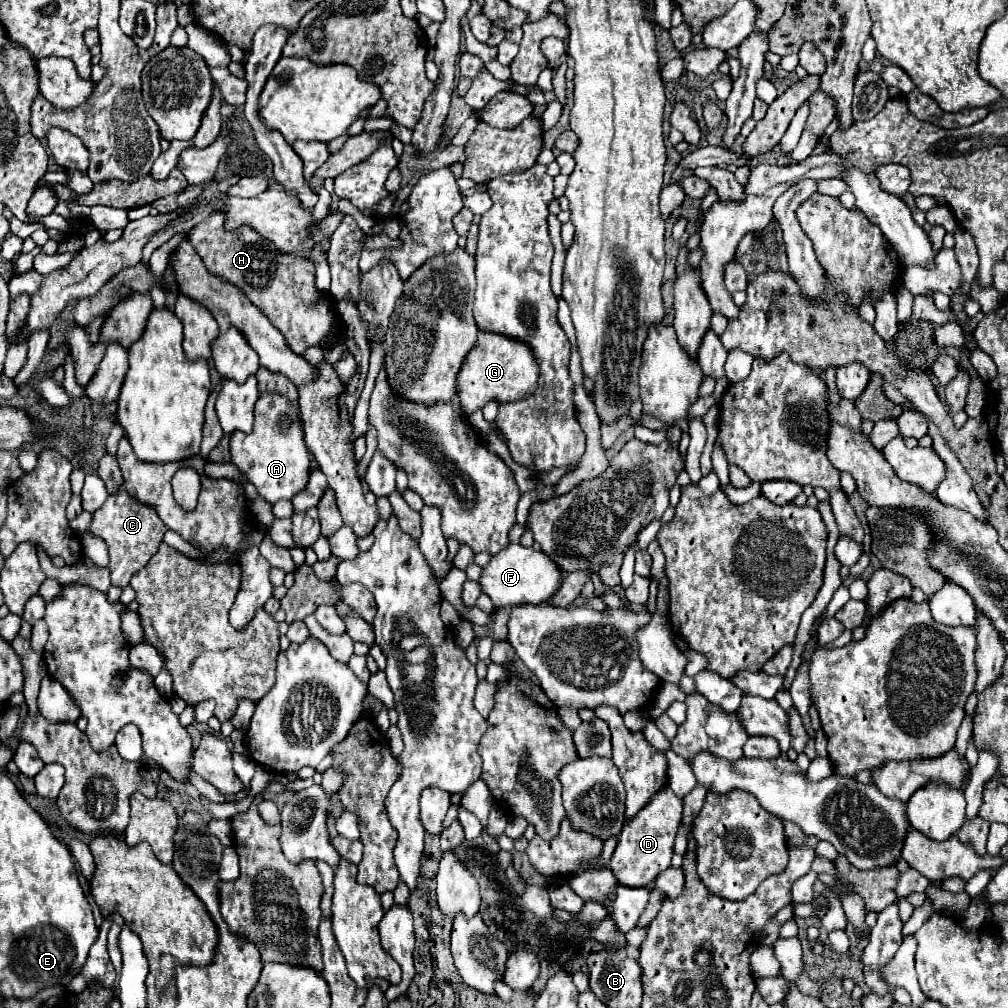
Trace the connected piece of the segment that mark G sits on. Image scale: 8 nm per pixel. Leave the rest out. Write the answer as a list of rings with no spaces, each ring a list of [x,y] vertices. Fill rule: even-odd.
[[[479,332],[475,348],[463,360],[463,368],[457,376],[457,396],[459,408],[465,416],[473,414],[475,410],[483,410],[483,406],[491,400],[497,404],[515,402],[527,398],[535,392],[539,378],[539,366],[531,356],[531,348],[519,340],[507,340],[505,336],[497,336],[491,332]]]

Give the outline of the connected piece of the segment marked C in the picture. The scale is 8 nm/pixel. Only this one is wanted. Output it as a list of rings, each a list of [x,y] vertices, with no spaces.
[[[125,488],[119,490],[119,494],[113,494],[105,500],[103,508],[93,512],[93,520],[91,526],[87,528],[89,534],[105,540],[107,548],[109,548],[109,572],[111,572],[111,584],[125,588],[131,580],[131,576],[135,572],[139,572],[149,560],[151,556],[157,552],[163,534],[167,532],[167,526],[163,524],[163,520],[155,514],[153,508],[137,504],[127,492]]]

